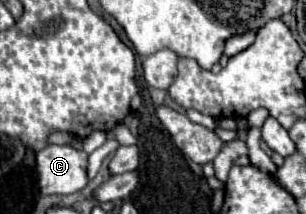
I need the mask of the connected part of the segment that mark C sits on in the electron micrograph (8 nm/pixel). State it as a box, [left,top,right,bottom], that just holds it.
[36,144,88,196]

